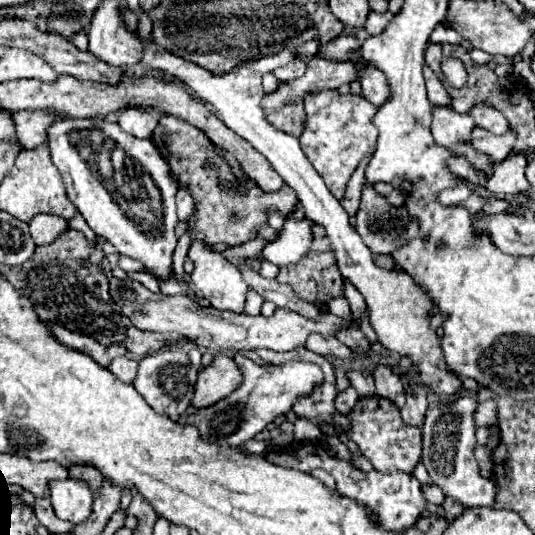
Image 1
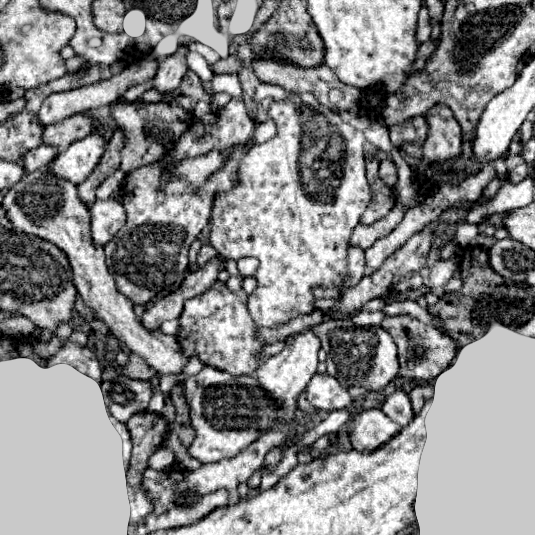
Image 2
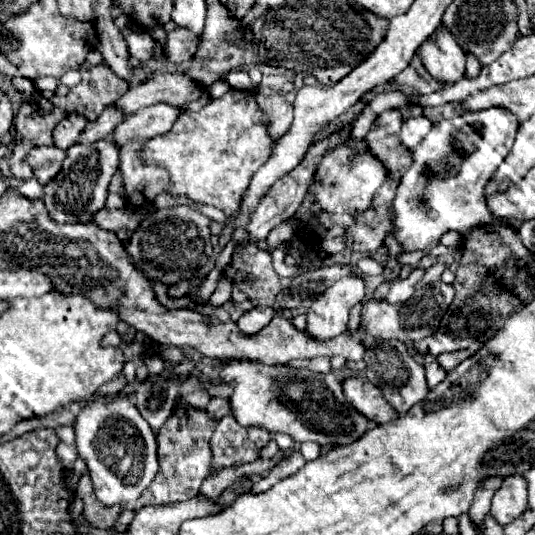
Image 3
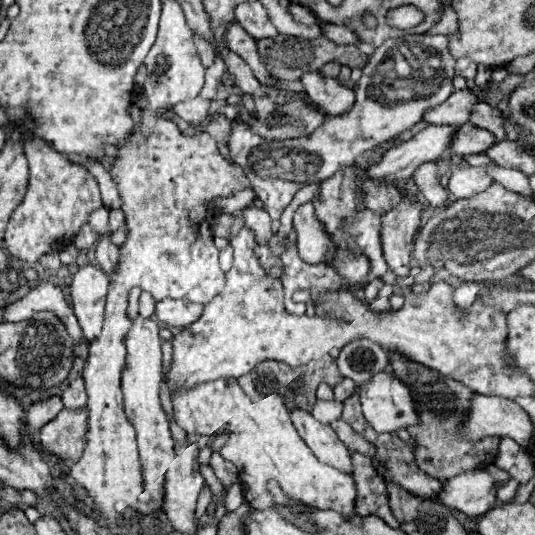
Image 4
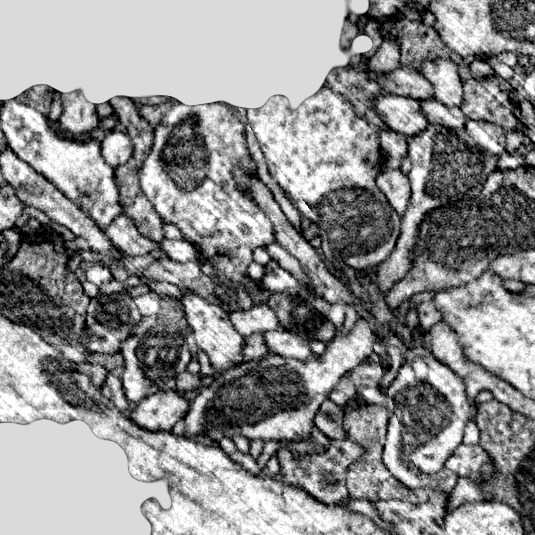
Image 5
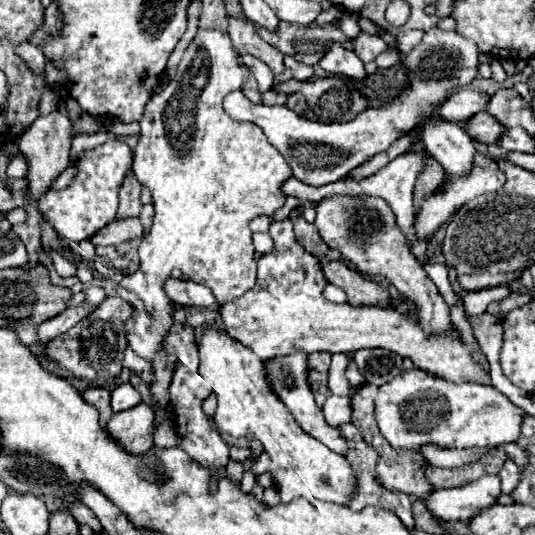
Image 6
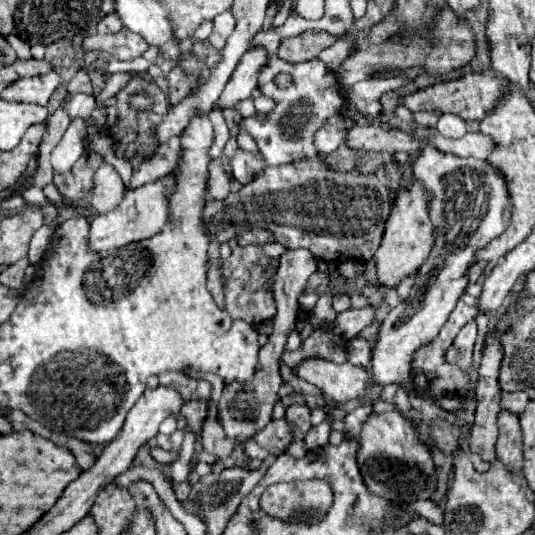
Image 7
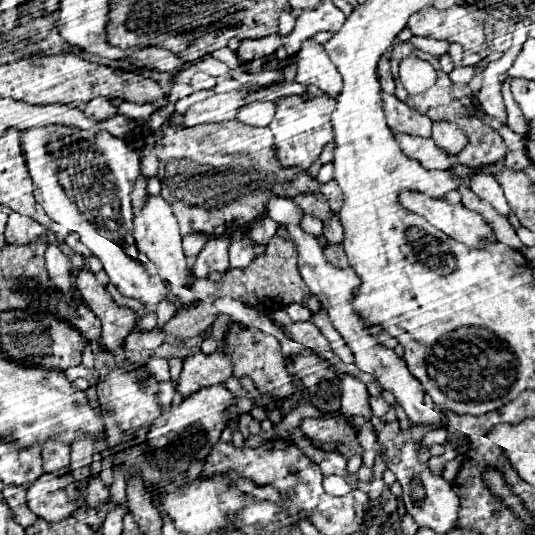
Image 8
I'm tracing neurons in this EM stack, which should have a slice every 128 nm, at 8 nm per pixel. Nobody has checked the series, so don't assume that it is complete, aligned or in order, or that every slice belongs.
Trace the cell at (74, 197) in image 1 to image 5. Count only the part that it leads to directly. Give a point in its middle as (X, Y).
(78, 169)

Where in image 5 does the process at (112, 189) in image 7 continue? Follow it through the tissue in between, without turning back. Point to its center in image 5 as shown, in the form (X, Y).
(444, 74)

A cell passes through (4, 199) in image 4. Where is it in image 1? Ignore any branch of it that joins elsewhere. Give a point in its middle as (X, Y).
(109, 40)

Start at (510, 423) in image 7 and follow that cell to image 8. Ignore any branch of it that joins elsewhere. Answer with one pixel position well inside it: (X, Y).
(56, 455)

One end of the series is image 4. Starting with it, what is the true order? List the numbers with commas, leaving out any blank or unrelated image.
4, 6, 2, 5, 3, 1, 8, 7

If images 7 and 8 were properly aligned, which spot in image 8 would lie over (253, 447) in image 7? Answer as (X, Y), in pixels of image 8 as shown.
(315, 429)

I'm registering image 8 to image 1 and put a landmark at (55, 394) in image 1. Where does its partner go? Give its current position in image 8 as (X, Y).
(28, 395)

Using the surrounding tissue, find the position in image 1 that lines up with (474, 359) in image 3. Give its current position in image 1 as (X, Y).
(95, 360)

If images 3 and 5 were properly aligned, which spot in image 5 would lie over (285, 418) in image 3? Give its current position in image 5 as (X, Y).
(256, 419)

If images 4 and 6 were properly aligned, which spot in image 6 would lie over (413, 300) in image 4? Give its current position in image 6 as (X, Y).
(428, 304)

